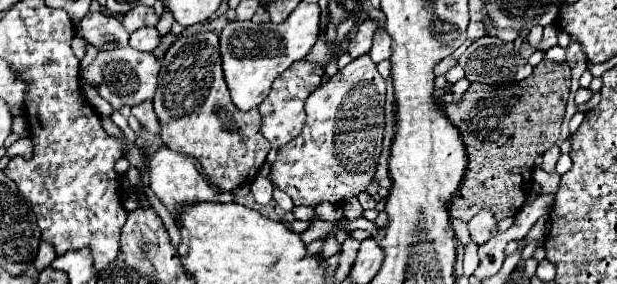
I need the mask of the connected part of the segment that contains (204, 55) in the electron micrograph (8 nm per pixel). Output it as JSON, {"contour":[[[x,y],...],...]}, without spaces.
{"contour":[[[182,32],[178,40],[172,44],[172,48],[166,52],[166,56],[162,58],[162,72],[158,76],[158,92],[154,96],[154,110],[160,122],[162,142],[174,152],[192,154],[216,186],[234,190],[254,180],[254,176],[258,174],[272,146],[260,132],[262,128],[260,112],[256,108],[242,112],[232,104],[228,86],[224,82],[222,58],[218,48],[220,44],[214,32],[196,32],[196,34]]]}

